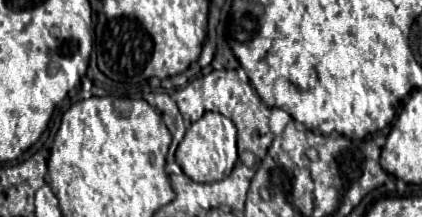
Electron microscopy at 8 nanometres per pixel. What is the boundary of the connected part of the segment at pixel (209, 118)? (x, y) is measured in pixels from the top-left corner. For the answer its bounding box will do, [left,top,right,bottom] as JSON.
[176,113,238,183]

